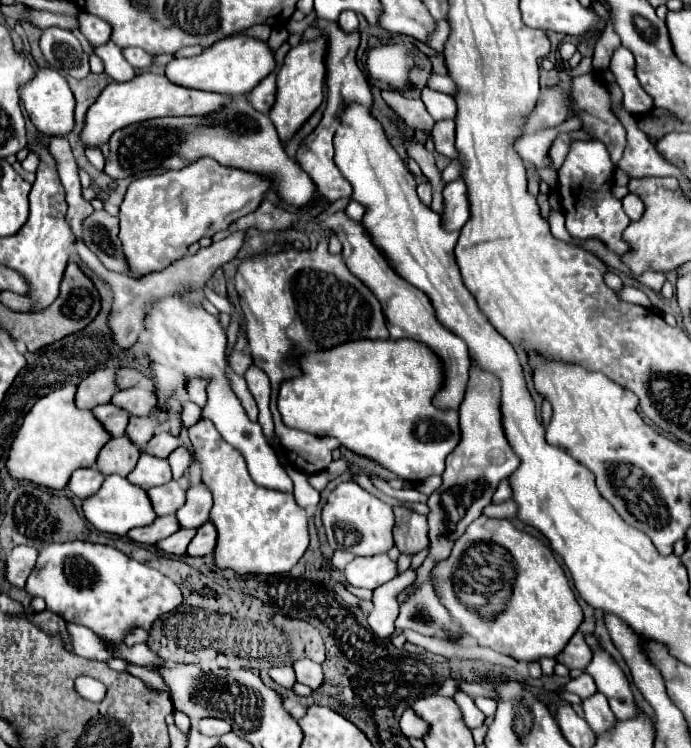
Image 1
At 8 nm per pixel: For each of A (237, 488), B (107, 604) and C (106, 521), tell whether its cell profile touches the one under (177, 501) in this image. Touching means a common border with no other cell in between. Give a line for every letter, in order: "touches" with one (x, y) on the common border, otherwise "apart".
A: apart
B: apart
C: touches (150, 503)

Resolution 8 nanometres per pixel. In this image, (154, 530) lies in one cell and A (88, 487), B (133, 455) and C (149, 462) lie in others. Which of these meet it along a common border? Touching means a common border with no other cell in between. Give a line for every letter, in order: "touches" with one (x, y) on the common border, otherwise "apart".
A: apart
B: apart
C: apart

